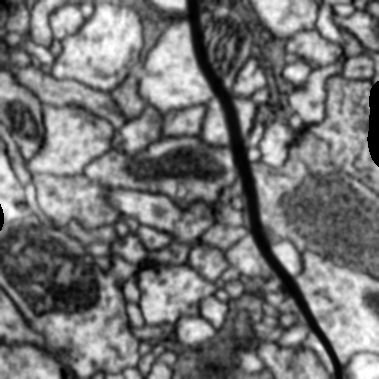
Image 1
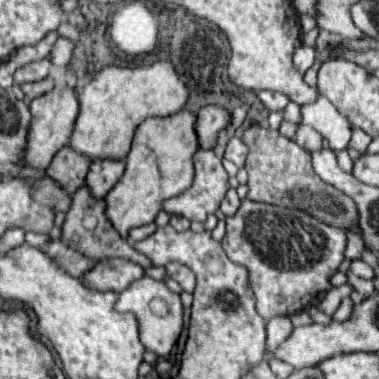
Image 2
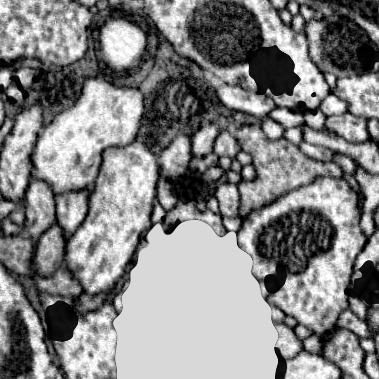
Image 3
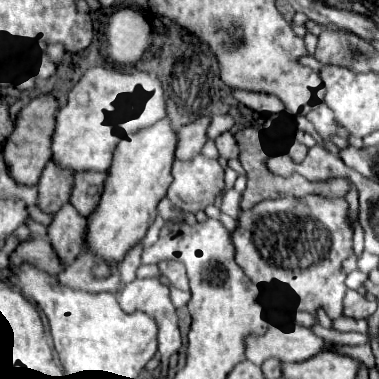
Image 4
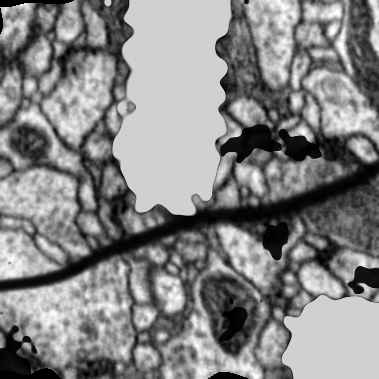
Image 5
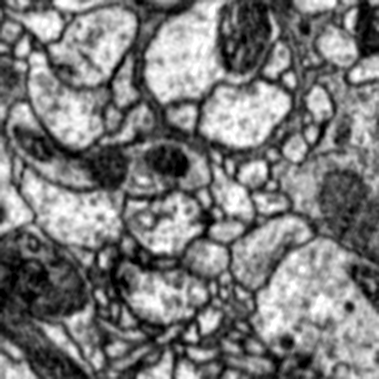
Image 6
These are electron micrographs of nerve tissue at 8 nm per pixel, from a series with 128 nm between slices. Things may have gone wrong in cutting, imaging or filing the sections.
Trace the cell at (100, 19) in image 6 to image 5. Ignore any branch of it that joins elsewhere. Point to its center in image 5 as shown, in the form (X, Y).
(79, 104)

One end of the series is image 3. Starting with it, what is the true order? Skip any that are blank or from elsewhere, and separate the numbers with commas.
3, 4, 2, 5, 1, 6

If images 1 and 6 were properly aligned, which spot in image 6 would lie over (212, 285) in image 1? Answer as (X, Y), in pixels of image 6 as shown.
(197, 290)

